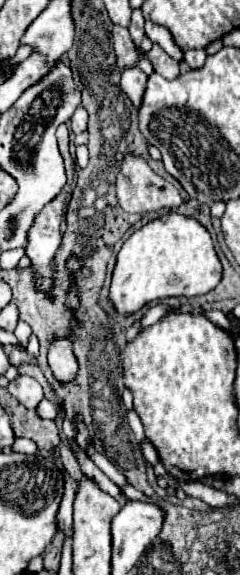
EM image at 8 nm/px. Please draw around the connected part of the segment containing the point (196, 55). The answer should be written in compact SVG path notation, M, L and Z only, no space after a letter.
M188 49L186 53L184 53L184 61L192 67L192 69L196 69L196 67L202 67L206 60L206 50L205 49Z

